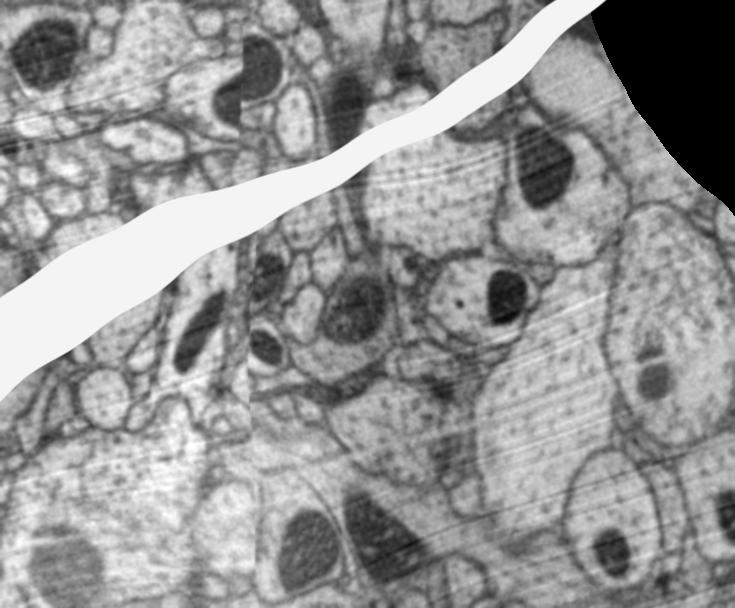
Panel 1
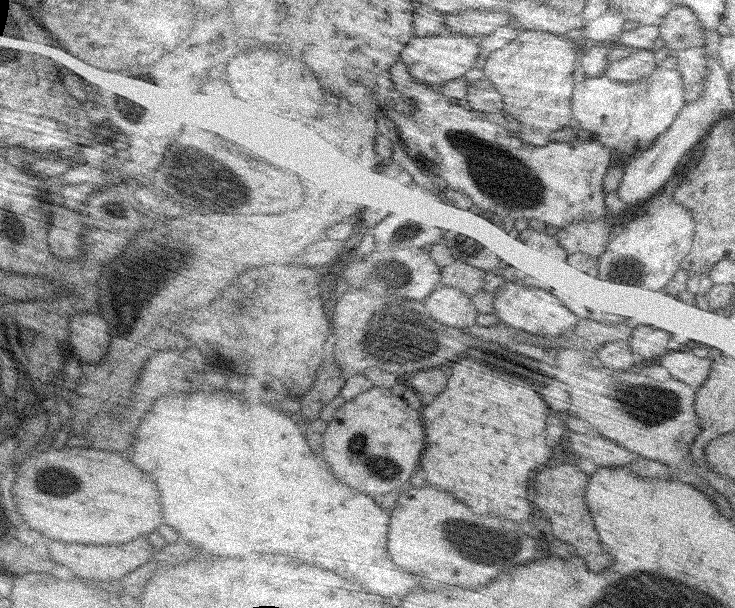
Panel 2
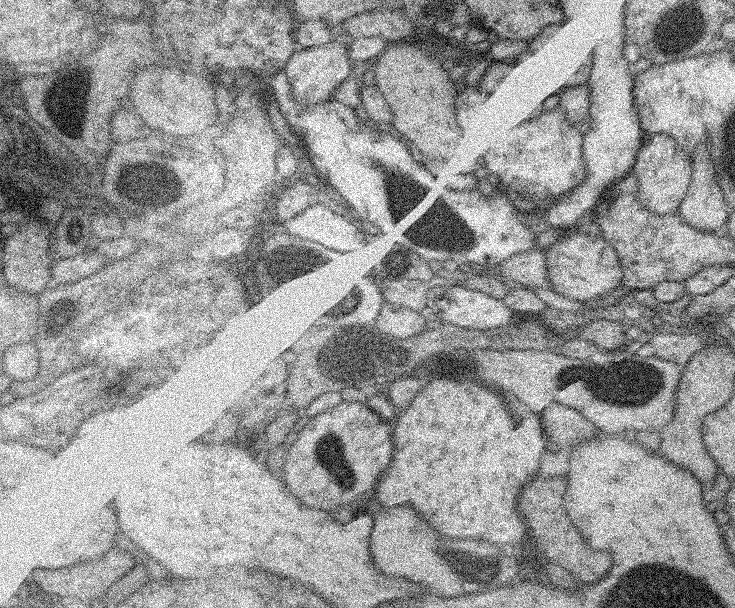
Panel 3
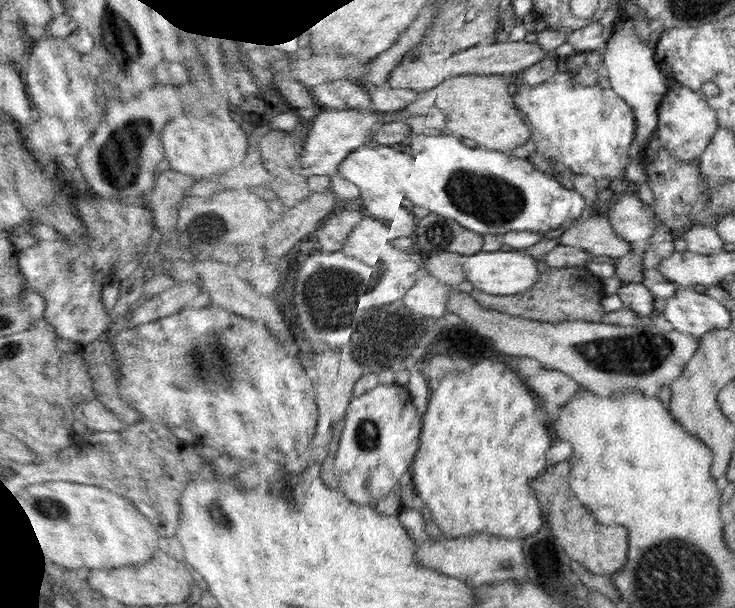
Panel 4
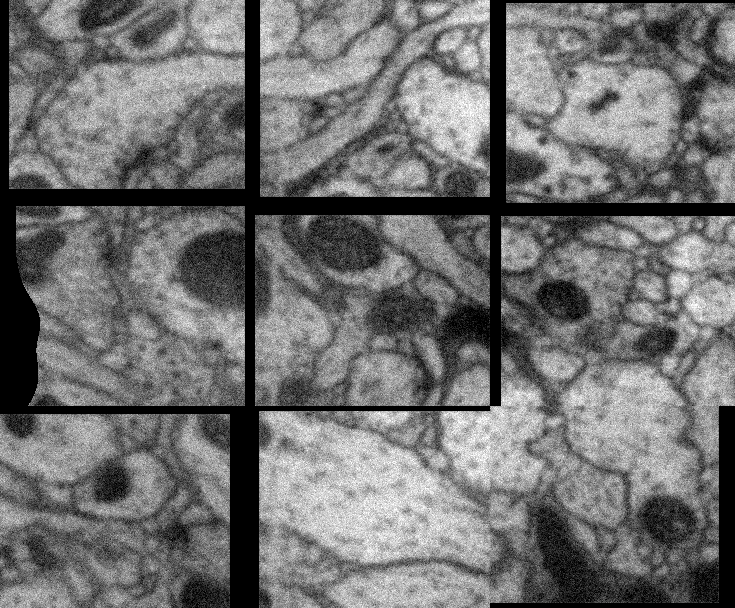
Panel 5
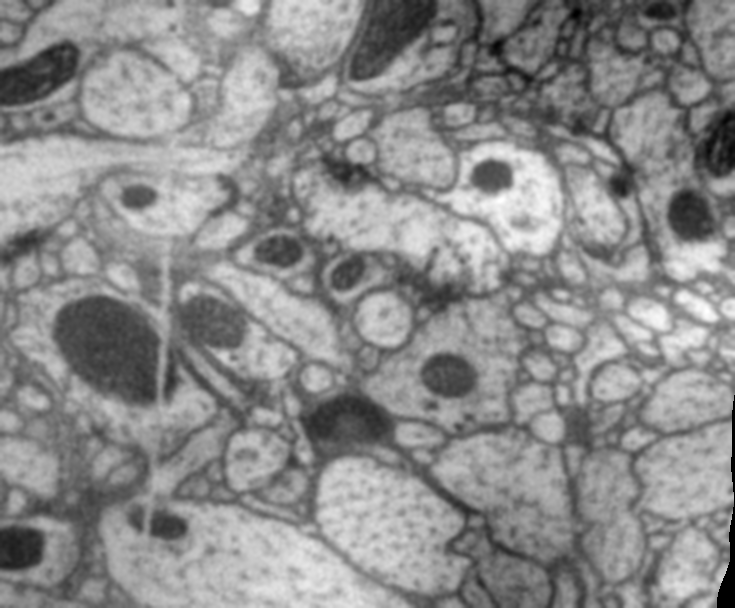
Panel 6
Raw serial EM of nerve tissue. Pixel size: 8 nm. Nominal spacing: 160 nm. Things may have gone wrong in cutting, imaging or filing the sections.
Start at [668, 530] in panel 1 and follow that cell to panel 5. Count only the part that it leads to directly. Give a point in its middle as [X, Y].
[136, 486]

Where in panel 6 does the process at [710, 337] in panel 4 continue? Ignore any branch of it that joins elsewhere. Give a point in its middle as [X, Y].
[607, 491]

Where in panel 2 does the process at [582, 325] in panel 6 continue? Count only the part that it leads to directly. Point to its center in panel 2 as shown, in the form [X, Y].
[580, 238]

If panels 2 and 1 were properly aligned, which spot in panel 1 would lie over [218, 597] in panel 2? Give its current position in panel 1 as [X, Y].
[663, 384]

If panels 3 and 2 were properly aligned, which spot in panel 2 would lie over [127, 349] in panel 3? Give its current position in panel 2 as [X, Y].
[201, 342]

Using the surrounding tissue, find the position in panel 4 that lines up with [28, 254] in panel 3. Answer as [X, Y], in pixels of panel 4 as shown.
[74, 314]

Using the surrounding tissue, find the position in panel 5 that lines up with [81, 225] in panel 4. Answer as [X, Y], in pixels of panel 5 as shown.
[96, 90]

